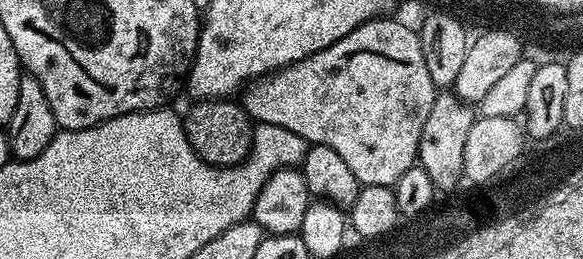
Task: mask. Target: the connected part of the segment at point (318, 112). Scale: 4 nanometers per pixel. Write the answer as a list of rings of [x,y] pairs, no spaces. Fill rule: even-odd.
[[[380,16],[370,22],[362,22],[349,36],[341,36],[329,48],[317,52],[300,62],[294,62],[292,66],[284,66],[281,70],[263,75],[262,78],[255,79],[242,91],[241,105],[245,113],[251,117],[255,124],[273,124],[274,126],[284,126],[289,128],[297,136],[301,136],[312,146],[328,146],[349,164],[349,172],[363,186],[390,186],[394,187],[395,182],[406,170],[416,165],[419,157],[419,141],[421,140],[421,128],[425,128],[425,120],[429,120],[429,108],[433,108],[437,88],[429,76],[429,68],[425,68],[425,56],[421,56],[421,40],[418,33],[412,30],[406,21],[394,22],[388,16]]]

